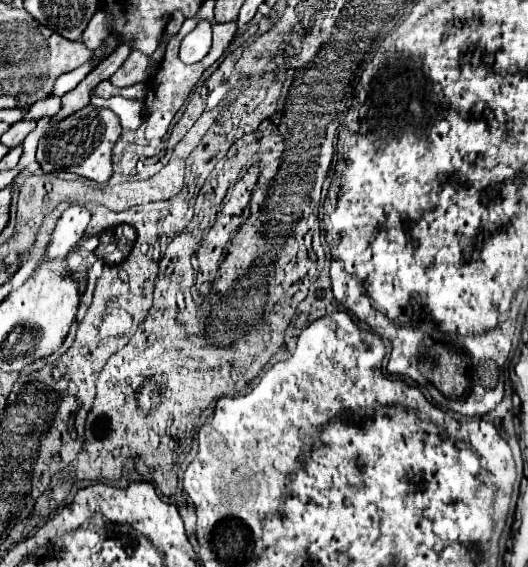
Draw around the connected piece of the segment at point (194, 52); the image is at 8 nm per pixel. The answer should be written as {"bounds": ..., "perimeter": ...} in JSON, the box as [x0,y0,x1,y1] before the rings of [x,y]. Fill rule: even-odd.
{"bounds":[180,20,212,64],"perimeter":[[[200,20],[197,26],[180,44],[180,60],[194,64],[208,54],[212,43],[212,28],[207,20]]]}

